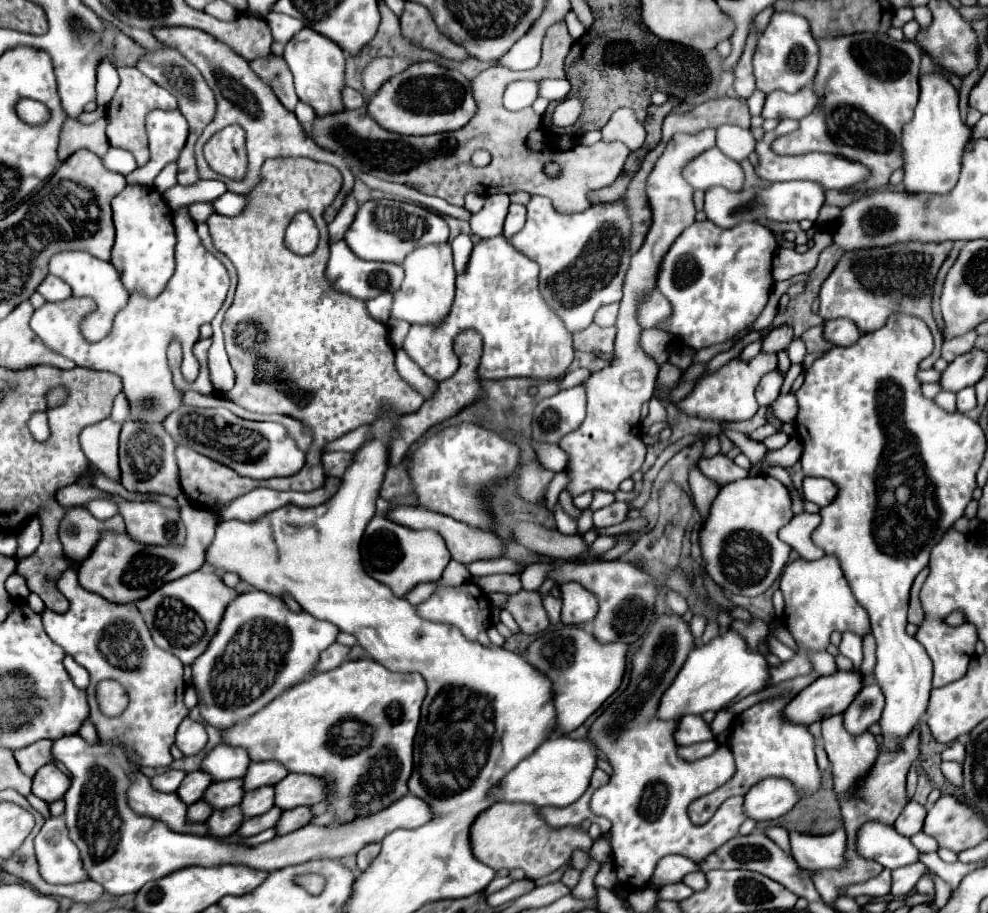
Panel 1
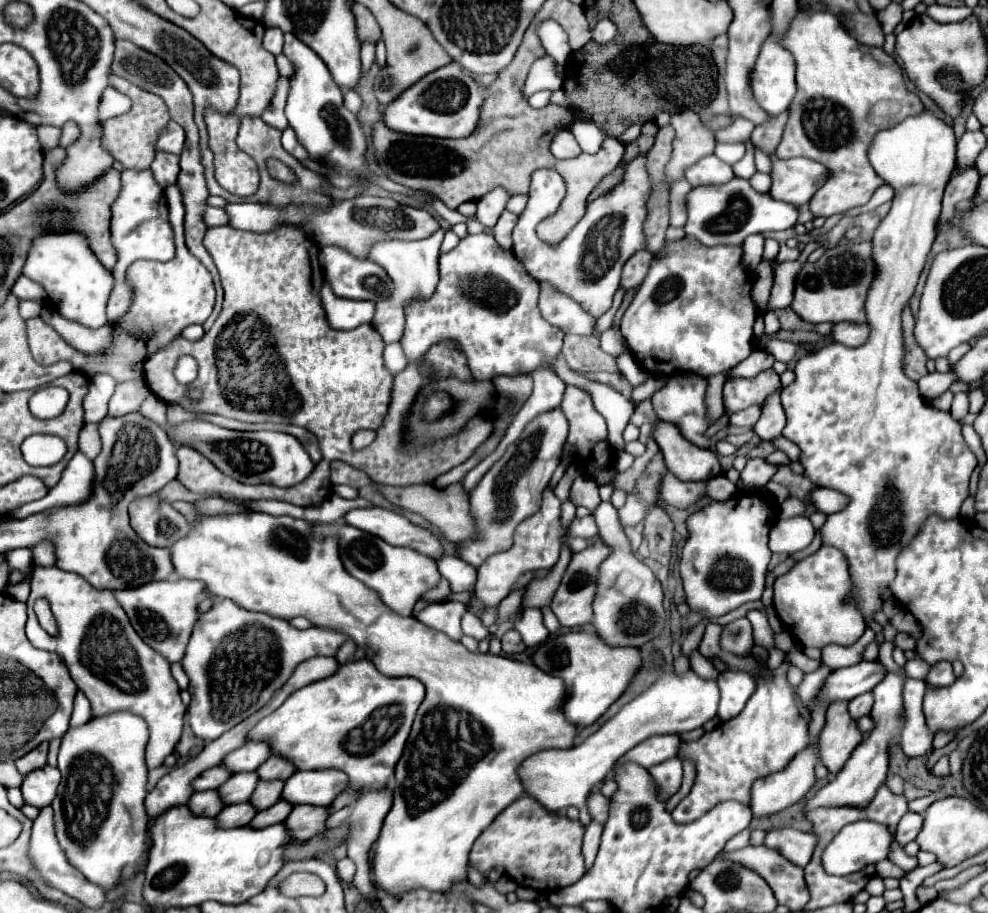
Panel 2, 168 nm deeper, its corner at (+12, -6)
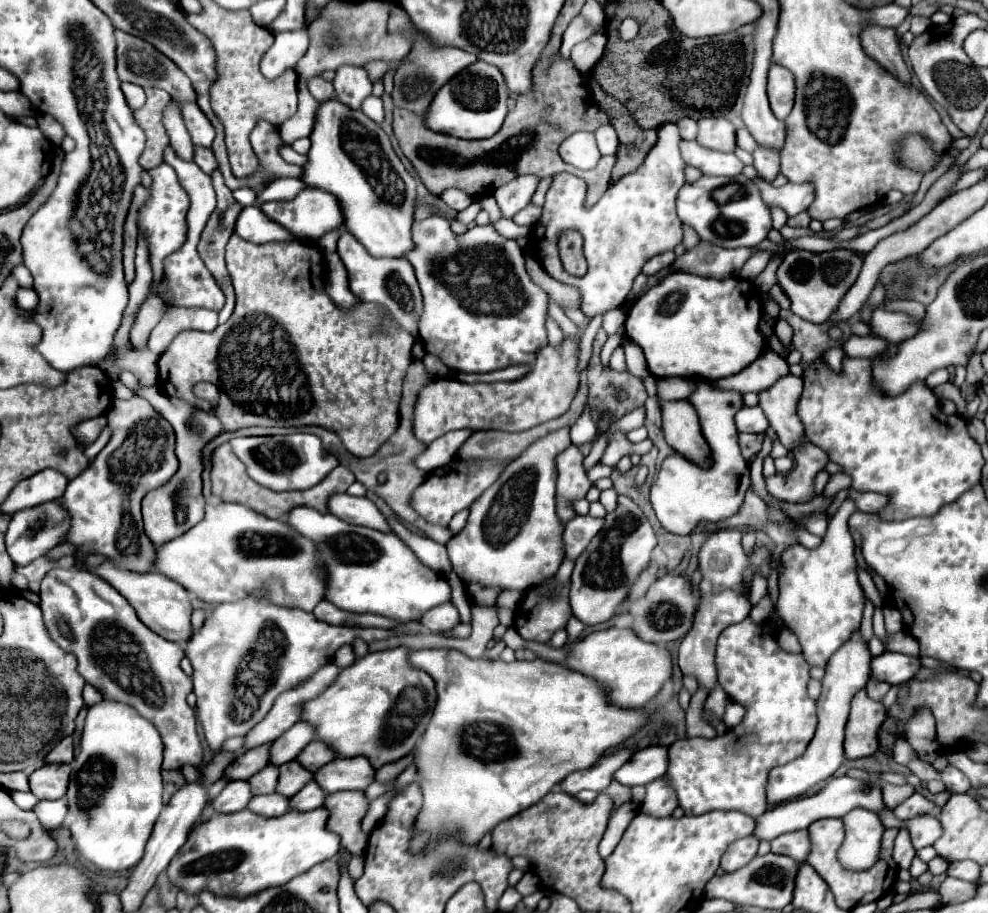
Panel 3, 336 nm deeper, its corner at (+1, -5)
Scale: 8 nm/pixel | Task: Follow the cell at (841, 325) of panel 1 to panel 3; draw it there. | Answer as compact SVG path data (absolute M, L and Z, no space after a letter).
M877 307L873 311L869 327L873 337L881 337L889 343L901 343L913 337L913 333L917 333L919 321L913 321L913 317L909 317L907 313L893 313L885 311L883 307Z

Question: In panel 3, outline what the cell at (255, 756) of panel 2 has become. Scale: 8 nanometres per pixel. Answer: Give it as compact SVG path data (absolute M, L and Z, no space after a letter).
M297 721L287 733L283 733L277 741L273 741L269 749L269 763L283 765L285 761L293 761L297 753L313 741L313 727L309 723Z

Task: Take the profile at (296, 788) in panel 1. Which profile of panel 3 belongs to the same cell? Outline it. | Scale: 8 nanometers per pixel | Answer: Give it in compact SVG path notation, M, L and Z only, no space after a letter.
M335 757L317 769L313 779L327 795L337 791L363 791L369 783L373 783L373 771L369 769L369 761L365 761L365 757Z

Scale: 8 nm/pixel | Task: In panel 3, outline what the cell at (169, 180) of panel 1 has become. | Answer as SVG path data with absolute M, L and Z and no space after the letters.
M173 101L163 115L163 125L171 137L171 147L177 153L177 157L181 157L183 161L193 161L193 143L189 141L189 133L183 125L181 119L181 111L177 101Z

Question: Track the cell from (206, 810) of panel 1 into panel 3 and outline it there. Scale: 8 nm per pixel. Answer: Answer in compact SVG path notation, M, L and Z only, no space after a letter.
M229 781L225 789L211 801L213 809L219 813L237 813L247 807L251 799L251 791L247 781Z

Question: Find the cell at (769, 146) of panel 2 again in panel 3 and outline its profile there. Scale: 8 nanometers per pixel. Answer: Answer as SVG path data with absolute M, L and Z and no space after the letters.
M759 145L755 151L753 151L753 167L757 169L759 177L761 179L767 179L767 181L773 181L779 173L779 155L781 151L775 149L775 147L765 147L765 145Z

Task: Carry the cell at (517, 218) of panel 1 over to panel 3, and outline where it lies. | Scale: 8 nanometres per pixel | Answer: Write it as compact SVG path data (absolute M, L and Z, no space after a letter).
M527 205L525 209L521 209L521 211L513 217L513 221L515 221L517 225L533 225L533 223L537 223L539 213L541 213L539 207L535 207L535 205Z

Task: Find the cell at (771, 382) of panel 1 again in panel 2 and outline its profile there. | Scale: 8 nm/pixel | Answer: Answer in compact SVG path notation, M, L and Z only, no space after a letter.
M750 406L750 408L746 408L746 410L734 412L734 414L730 416L730 422L732 422L734 426L752 428L752 426L758 422L758 418L760 418L760 410L758 410L758 406Z

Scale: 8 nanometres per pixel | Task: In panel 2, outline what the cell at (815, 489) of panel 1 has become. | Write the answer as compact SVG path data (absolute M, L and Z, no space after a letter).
M818 488L812 492L812 504L824 514L834 514L844 510L844 506L848 506L848 498L838 490Z

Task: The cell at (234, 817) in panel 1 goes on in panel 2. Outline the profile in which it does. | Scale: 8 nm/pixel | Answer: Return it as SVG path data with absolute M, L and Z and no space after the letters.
M242 802L242 804L230 804L226 806L218 816L218 824L222 828L236 828L236 826L248 826L248 822L256 816L258 810L254 810L254 806L250 802Z

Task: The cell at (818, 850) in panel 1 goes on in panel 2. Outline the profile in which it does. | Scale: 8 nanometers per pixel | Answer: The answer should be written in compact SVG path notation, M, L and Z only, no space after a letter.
M782 828L766 832L764 846L780 852L784 858L804 868L810 862L810 856L816 846L816 836L810 832L800 832L796 828Z

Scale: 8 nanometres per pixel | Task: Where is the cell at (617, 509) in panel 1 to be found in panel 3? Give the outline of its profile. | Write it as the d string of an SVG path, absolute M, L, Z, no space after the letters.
M577 515L575 519L571 519L563 531L565 555L575 561L581 555L581 551L585 551L585 547L591 543L591 539L601 531L603 523L605 519L595 519L591 515Z

